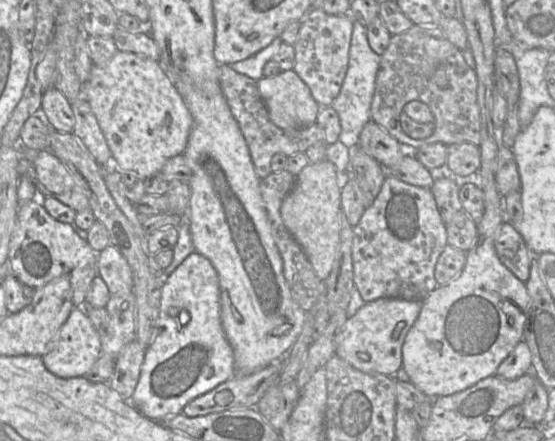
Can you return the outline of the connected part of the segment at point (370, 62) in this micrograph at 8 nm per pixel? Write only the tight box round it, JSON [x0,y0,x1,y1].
[330,21,380,147]

